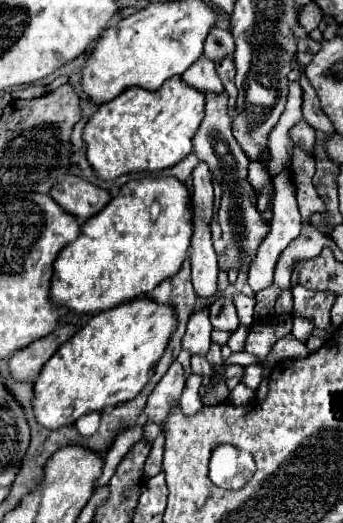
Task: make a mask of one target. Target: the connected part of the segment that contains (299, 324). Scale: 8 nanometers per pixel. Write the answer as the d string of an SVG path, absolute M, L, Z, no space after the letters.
M294 317L292 333L294 333L294 337L296 337L300 343L306 343L306 339L312 335L312 323L310 323L308 319L298 319L298 317Z

